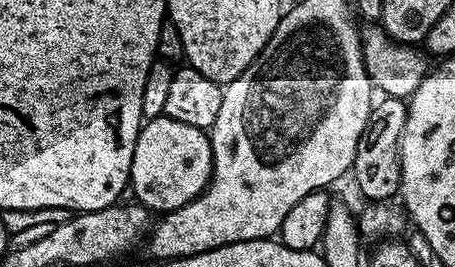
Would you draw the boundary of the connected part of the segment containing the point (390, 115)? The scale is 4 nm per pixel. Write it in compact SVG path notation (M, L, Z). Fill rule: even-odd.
M385 96L372 106L372 114L354 155L350 177L356 180L368 203L388 203L400 192L400 136L408 118L407 104L401 98Z

